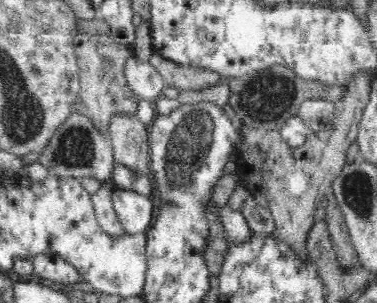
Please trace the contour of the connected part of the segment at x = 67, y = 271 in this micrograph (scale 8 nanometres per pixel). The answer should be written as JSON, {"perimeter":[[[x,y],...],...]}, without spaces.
{"perimeter":[[[53,252],[36,255],[31,262],[34,272],[41,278],[73,287],[85,283],[85,278],[81,277],[81,273],[73,265]]]}

